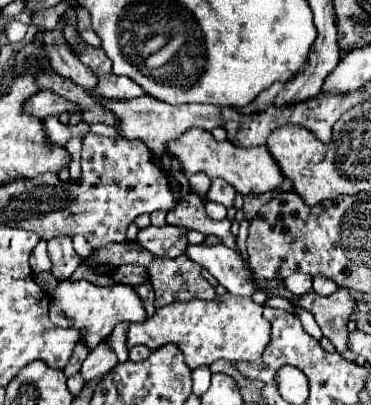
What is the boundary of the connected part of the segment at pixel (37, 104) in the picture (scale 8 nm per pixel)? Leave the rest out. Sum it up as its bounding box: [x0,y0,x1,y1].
[22,90,78,118]

